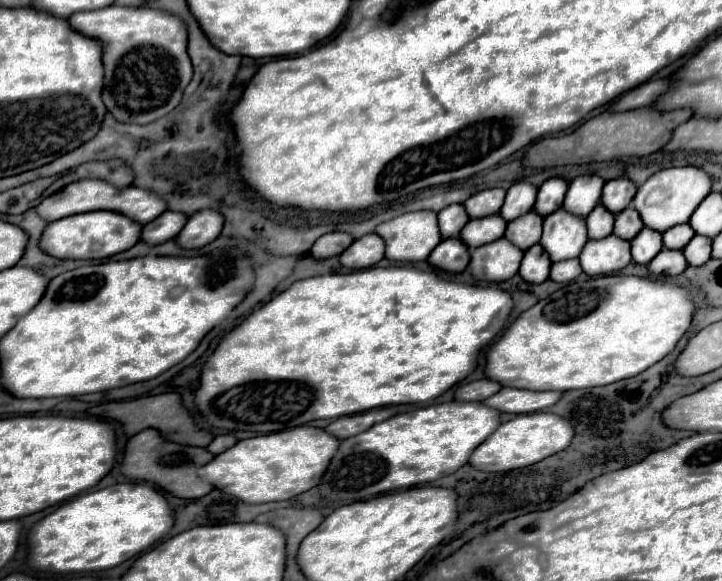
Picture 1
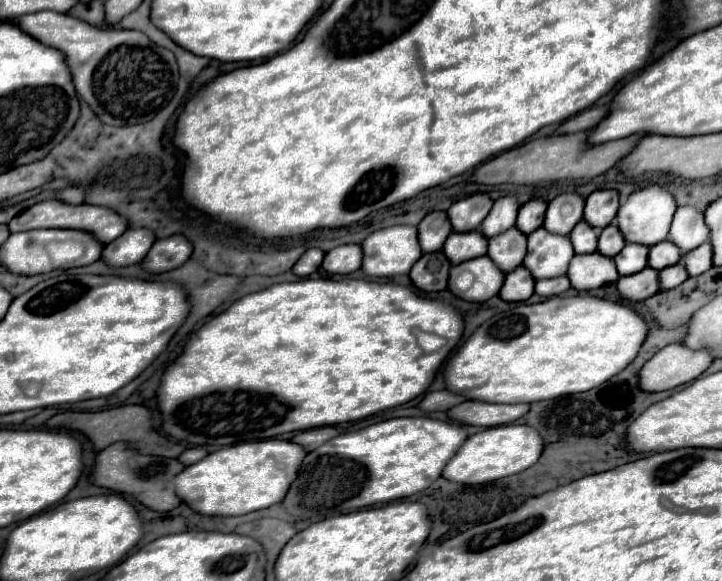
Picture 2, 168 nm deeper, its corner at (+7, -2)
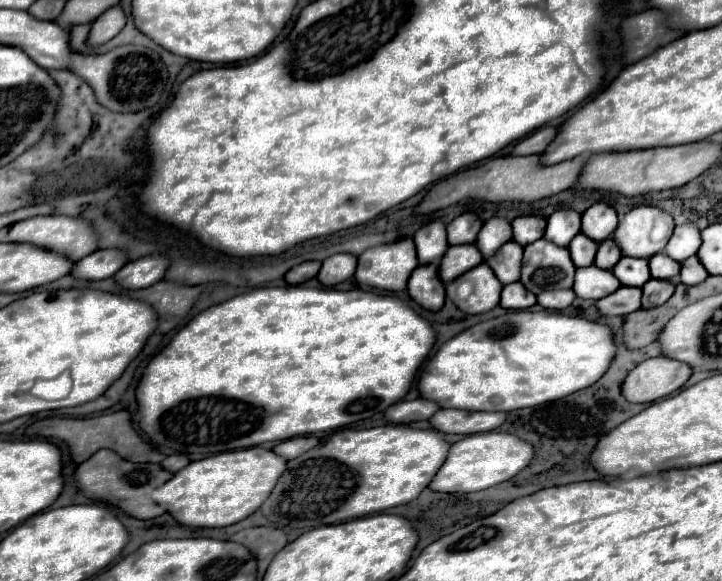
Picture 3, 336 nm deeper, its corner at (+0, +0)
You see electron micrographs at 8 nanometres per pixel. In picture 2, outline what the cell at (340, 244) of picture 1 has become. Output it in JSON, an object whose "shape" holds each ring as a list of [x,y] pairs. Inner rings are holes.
{"shape":[[[308,249],[298,259],[298,263],[292,267],[292,271],[296,275],[300,275],[300,277],[308,277],[310,273],[314,273],[322,265],[322,259],[324,259],[324,251],[322,249]]]}

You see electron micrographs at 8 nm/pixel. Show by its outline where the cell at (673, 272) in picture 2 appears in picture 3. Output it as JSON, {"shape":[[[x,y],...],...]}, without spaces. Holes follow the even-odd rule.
{"shape":[[[649,279],[643,287],[643,297],[641,297],[641,307],[653,309],[657,305],[663,305],[675,291],[673,281],[659,281],[659,279]]]}

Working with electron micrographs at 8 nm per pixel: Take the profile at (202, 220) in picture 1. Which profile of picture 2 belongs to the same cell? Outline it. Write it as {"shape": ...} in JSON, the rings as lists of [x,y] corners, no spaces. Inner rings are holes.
{"shape":[[[170,235],[166,239],[158,239],[150,253],[144,259],[144,267],[152,273],[164,273],[180,267],[190,259],[194,245],[184,235]]]}

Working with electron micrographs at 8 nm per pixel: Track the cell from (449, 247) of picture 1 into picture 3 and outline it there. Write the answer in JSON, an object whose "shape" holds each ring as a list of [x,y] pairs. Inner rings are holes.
{"shape":[[[437,265],[417,267],[409,277],[409,297],[427,311],[439,311],[445,301],[445,285],[437,275]]]}

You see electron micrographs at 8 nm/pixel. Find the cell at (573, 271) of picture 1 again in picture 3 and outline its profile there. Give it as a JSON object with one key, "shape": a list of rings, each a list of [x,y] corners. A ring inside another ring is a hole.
{"shape":[[[571,289],[569,291],[543,291],[541,295],[537,295],[537,303],[549,311],[563,311],[573,303],[573,299],[575,299],[575,293]]]}

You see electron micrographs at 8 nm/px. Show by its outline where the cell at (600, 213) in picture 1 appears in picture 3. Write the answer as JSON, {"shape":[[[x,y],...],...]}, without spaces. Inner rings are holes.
{"shape":[[[579,233],[579,235],[573,237],[573,241],[569,245],[569,253],[571,253],[573,265],[577,269],[589,267],[589,265],[593,265],[593,259],[595,259],[595,253],[597,253],[597,243],[593,243],[589,237]]]}

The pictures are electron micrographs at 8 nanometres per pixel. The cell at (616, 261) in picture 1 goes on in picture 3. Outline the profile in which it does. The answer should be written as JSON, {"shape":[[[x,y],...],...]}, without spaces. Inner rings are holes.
{"shape":[[[583,267],[581,271],[575,273],[575,285],[573,291],[579,299],[603,299],[605,295],[611,295],[617,291],[621,283],[615,279],[611,271],[601,271],[599,267]]]}

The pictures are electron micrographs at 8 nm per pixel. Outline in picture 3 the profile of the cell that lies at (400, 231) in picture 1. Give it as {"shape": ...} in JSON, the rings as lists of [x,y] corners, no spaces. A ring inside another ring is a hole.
{"shape":[[[411,239],[367,249],[357,257],[355,279],[361,285],[383,291],[403,291],[407,279],[417,267],[417,251]]]}

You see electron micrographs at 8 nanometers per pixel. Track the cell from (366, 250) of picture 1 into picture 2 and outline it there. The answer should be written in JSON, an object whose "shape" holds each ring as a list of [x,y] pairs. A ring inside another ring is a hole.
{"shape":[[[340,245],[332,251],[326,253],[324,271],[328,273],[338,273],[338,275],[348,275],[354,273],[356,269],[362,267],[362,247],[360,245]]]}

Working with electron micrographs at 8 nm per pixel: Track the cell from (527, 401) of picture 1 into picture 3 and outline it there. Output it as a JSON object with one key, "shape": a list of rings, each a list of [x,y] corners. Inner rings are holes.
{"shape":[[[441,409],[437,411],[429,423],[435,431],[445,435],[473,435],[497,429],[505,421],[507,413],[483,413],[483,411],[457,411],[457,409]]]}

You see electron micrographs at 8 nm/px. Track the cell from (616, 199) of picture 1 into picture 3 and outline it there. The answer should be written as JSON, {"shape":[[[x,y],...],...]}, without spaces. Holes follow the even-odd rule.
{"shape":[[[595,203],[583,213],[581,233],[593,239],[595,243],[601,243],[603,239],[611,237],[615,229],[617,229],[617,213],[609,205]]]}

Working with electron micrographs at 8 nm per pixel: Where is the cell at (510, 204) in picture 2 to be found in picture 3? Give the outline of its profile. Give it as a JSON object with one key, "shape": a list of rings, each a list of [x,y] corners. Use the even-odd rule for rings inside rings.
{"shape":[[[493,217],[487,223],[483,223],[479,235],[477,235],[477,249],[483,255],[483,261],[489,259],[489,255],[493,255],[501,245],[505,245],[507,241],[511,241],[511,223],[507,219],[501,217]]]}

